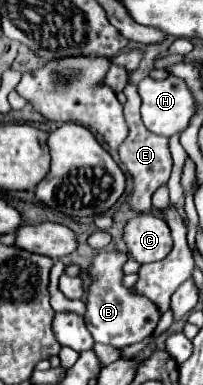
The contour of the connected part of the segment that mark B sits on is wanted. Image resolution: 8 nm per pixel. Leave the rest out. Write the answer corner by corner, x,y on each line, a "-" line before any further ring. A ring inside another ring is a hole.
118,249
100,251
92,257
90,267
86,271
88,279
92,279
92,281
88,285
86,313
84,313
88,331
94,335
94,341
112,345
116,349
126,347
126,349
122,349
122,357
126,357
126,359
144,351
154,341
154,337
148,337
148,335
154,333
154,329
160,321
160,311
156,311
156,305
150,299
144,299
142,295
136,295
136,291
122,285
122,279
124,279
122,265
128,259
130,259
128,253
122,253
-
144,337
148,337
148,339
144,339
-
132,343
136,343
136,345
132,345

